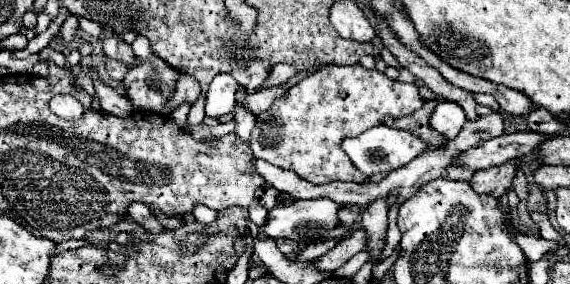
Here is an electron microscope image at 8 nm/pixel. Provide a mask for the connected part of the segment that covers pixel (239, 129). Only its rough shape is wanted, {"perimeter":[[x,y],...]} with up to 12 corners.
{"perimeter":[[247,91],[235,95],[235,135],[249,143],[257,115],[243,105]]}

